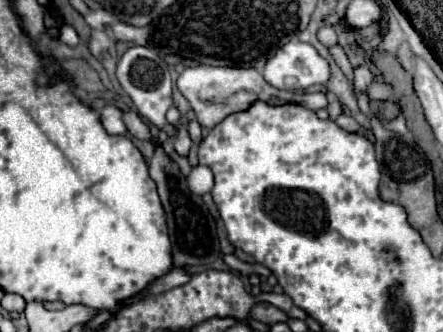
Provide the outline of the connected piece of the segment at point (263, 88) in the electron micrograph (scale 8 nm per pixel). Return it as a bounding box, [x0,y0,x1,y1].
[177,66,327,128]

